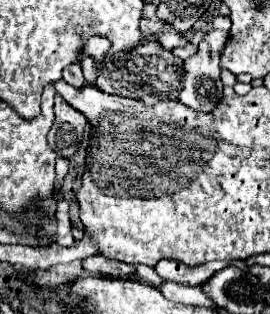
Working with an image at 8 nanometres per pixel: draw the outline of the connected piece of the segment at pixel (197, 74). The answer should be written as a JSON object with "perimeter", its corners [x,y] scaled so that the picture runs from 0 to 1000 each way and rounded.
{"perimeter":[[[770,96],[733,140],[733,172],[681,191],[689,248],[659,318],[726,357],[778,363],[815,318],[830,274],[785,223],[815,223],[815,172],[844,115],[852,108],[822,96]]]}

